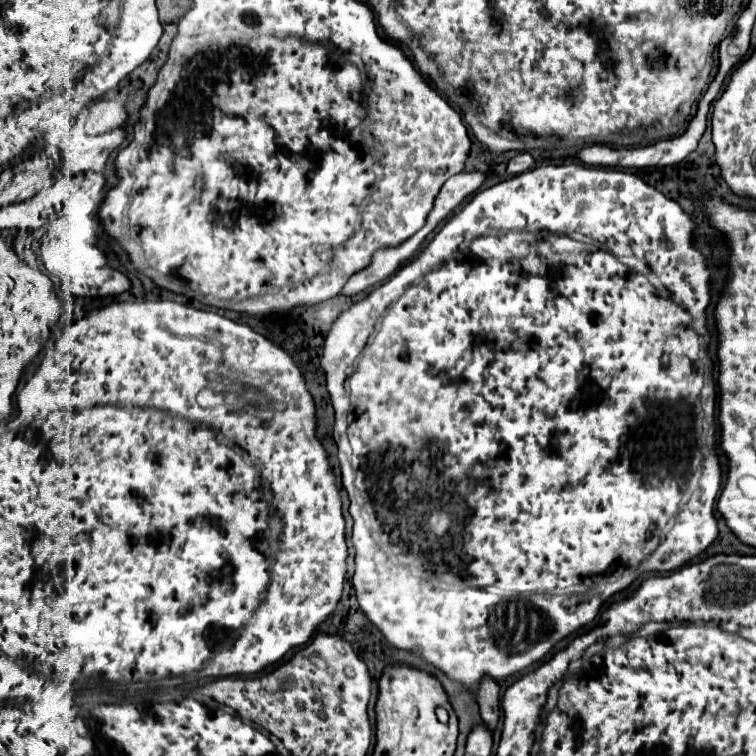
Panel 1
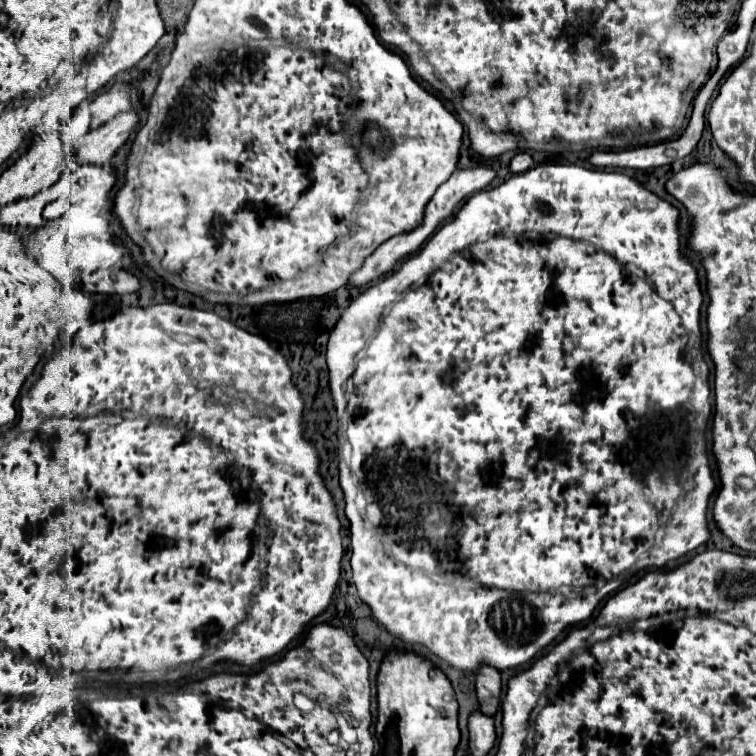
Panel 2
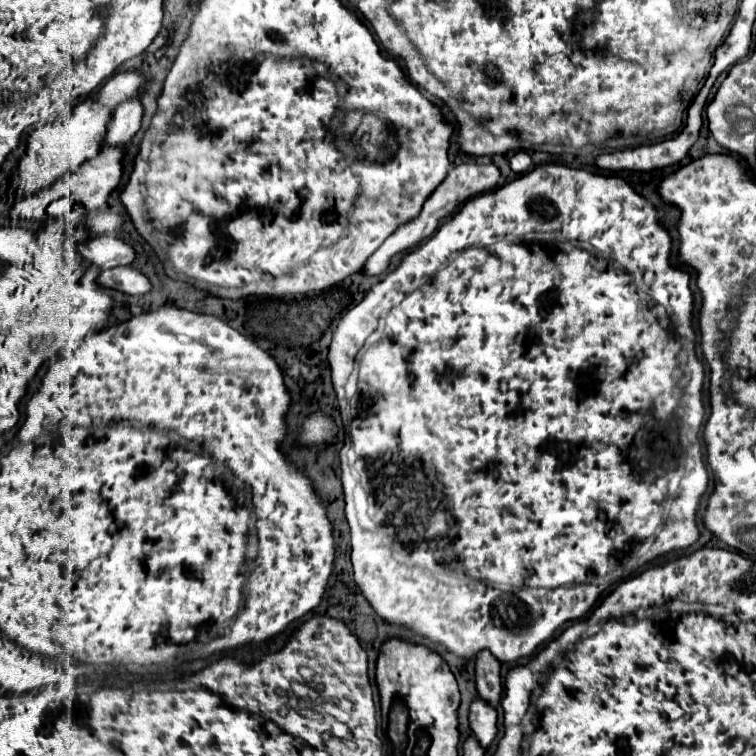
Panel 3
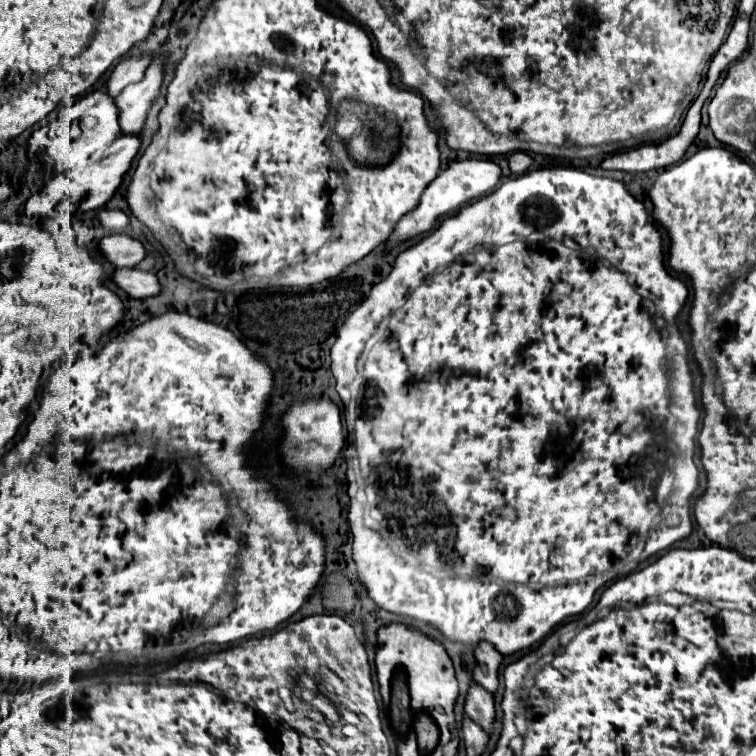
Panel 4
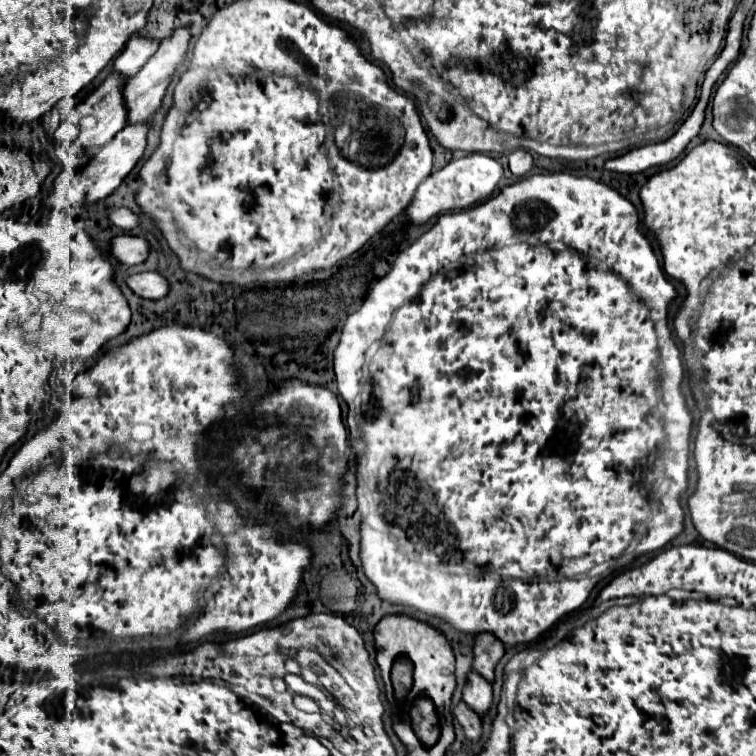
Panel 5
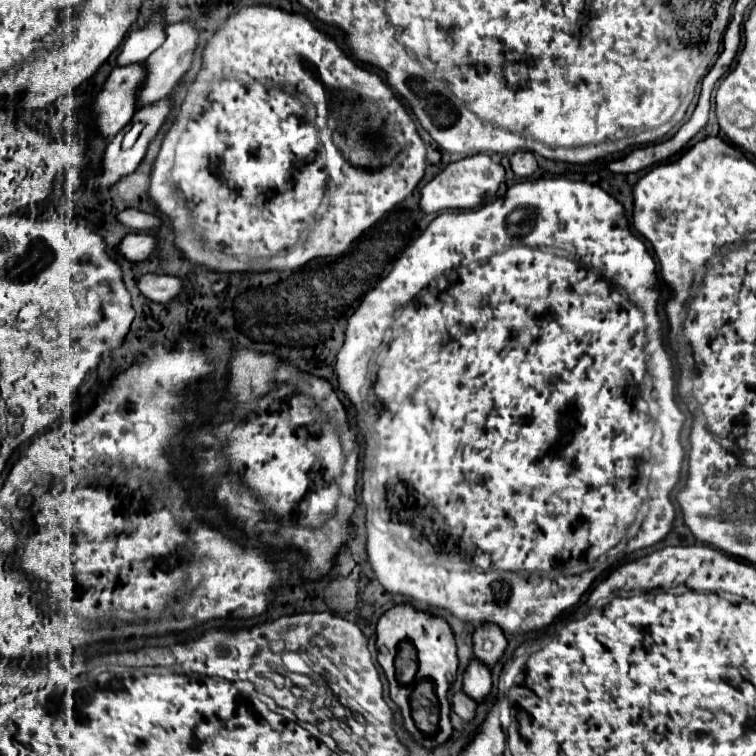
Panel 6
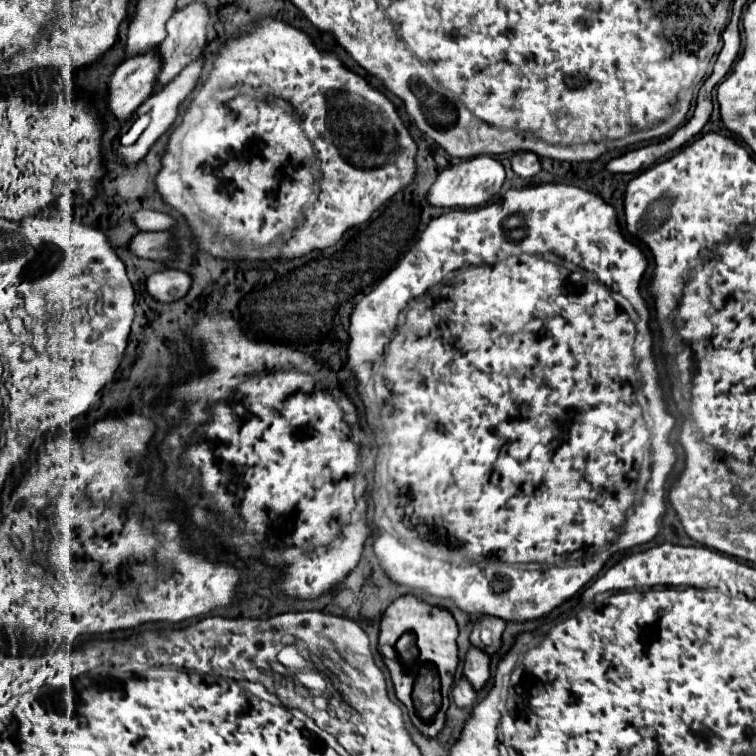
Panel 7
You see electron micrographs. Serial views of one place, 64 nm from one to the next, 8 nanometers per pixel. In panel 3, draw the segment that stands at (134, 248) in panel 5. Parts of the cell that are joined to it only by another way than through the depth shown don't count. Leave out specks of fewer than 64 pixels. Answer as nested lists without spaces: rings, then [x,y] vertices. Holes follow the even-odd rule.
[[[114,234],[96,236],[96,238],[88,240],[80,248],[80,254],[88,262],[92,262],[104,270],[114,268],[114,266],[130,266],[136,260],[136,250],[128,242],[124,242],[122,238],[118,238]]]

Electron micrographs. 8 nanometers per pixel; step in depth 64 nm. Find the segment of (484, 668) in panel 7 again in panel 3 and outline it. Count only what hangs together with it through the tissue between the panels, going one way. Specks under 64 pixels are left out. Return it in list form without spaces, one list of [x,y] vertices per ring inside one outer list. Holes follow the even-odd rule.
[[[480,696],[470,704],[470,730],[486,748],[496,736],[496,710],[490,704],[484,704]]]

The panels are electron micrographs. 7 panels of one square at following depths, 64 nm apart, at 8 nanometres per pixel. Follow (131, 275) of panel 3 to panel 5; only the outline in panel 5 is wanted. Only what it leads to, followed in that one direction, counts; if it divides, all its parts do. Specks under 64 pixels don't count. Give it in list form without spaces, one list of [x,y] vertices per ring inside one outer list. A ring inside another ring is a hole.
[[[142,272],[142,274],[134,274],[128,278],[128,286],[142,298],[148,300],[160,300],[168,294],[168,280],[164,276],[160,276],[158,272]]]

